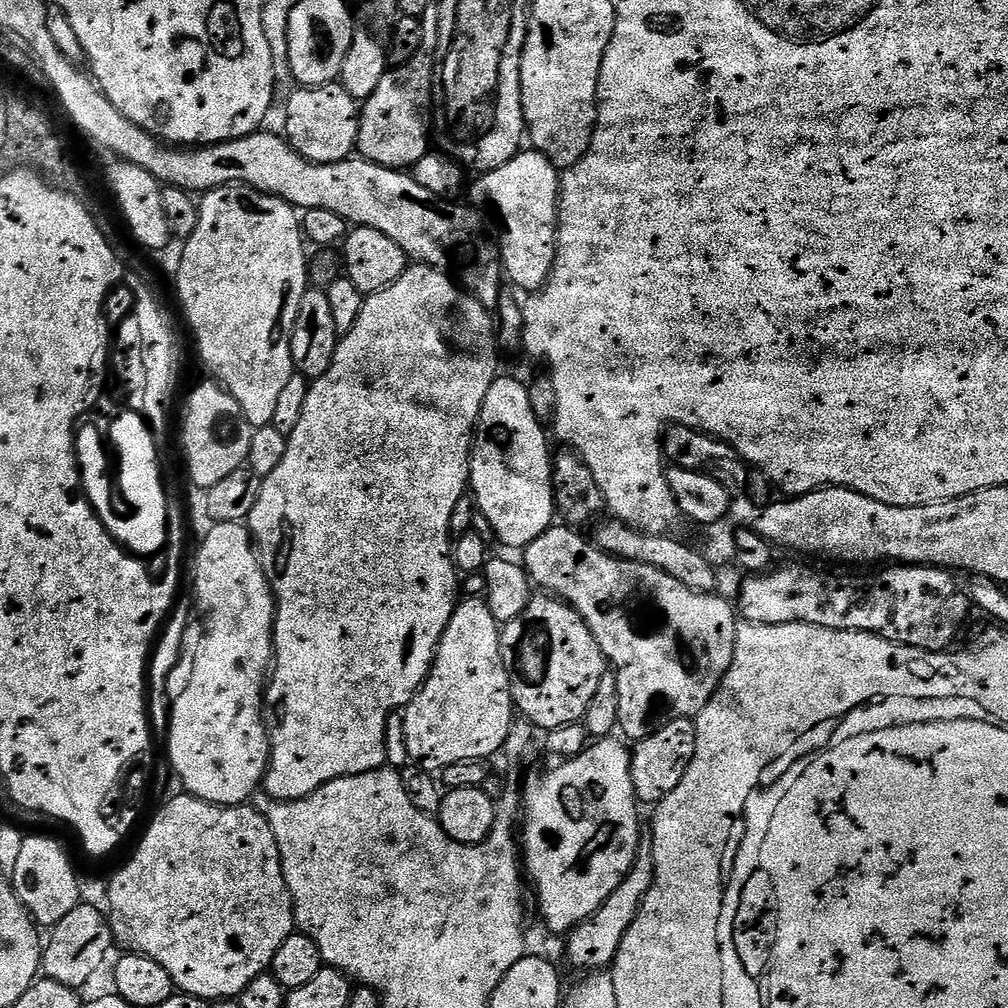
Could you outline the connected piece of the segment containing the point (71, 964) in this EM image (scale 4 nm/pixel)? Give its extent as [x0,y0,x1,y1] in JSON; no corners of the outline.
[42,902,114,990]

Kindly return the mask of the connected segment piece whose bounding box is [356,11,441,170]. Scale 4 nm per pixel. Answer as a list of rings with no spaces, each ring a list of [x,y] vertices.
[[[435,11],[424,13],[424,29],[422,30],[422,46],[420,52],[410,58],[410,62],[393,67],[378,82],[378,90],[370,94],[368,100],[363,101],[360,110],[360,133],[356,147],[359,155],[365,160],[380,164],[383,168],[408,170],[416,165],[430,151],[428,135],[433,135],[434,120],[432,124],[432,67],[437,67],[437,52],[440,48],[440,17]]]

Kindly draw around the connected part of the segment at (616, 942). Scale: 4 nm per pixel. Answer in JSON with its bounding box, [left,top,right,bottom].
[567,834,653,970]

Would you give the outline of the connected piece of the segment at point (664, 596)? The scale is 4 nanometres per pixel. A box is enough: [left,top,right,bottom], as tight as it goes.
[522,526,738,742]

